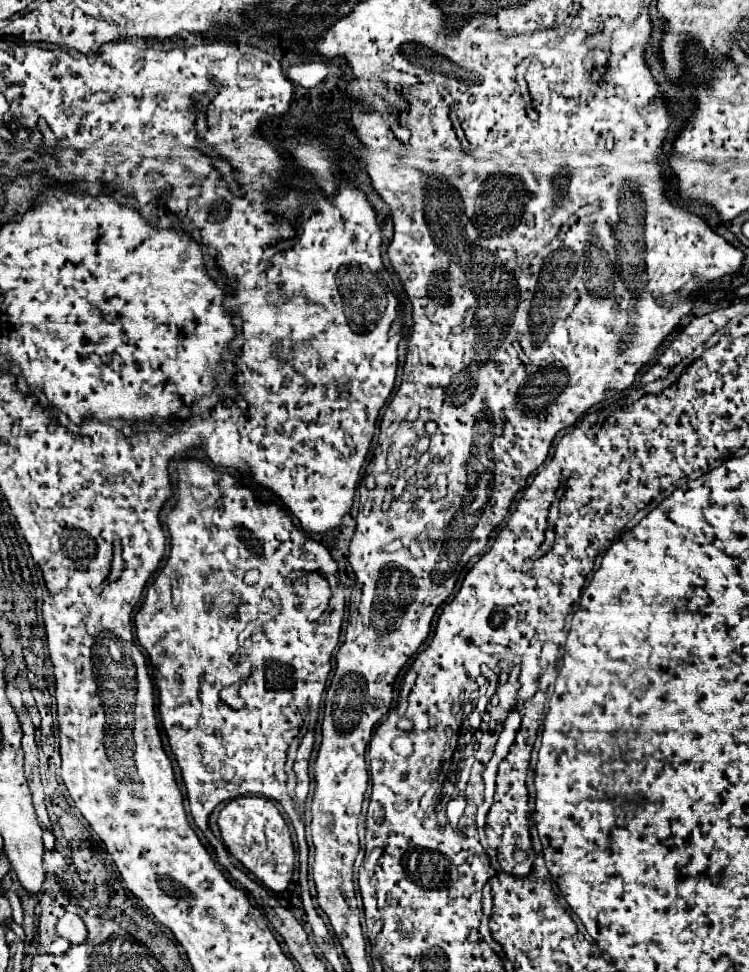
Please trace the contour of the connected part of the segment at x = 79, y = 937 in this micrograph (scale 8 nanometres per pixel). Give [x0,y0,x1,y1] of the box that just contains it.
[56,912,86,944]

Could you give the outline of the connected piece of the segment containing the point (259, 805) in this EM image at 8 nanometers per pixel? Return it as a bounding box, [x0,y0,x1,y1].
[220,796,294,892]

